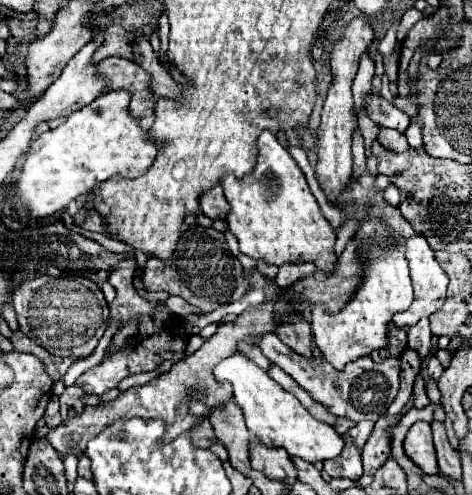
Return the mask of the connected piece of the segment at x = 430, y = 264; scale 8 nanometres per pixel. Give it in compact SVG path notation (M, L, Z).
M414 236L414 238L406 240L406 260L410 264L410 278L412 278L412 286L414 286L414 302L412 302L408 312L394 316L392 322L398 328L414 326L414 324L418 324L420 318L428 318L430 314L438 312L438 308L442 308L442 304L446 300L446 286L448 286L448 276L440 268L440 264L436 262L434 250L428 246L424 236Z

